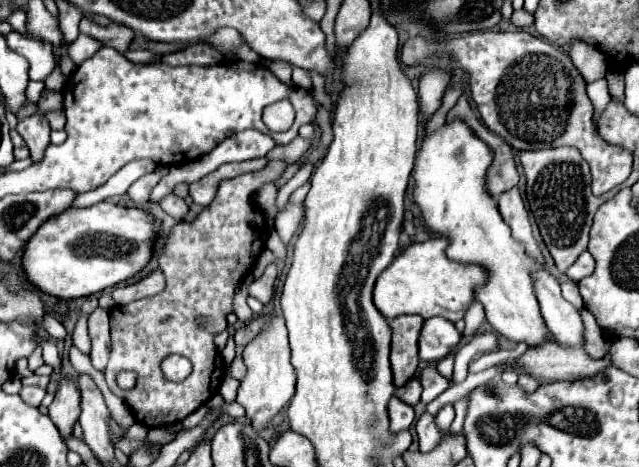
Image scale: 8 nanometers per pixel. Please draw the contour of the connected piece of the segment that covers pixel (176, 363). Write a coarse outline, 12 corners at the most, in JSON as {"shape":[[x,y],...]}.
{"shape":[[169,354],[161,362],[167,380],[181,382],[191,374],[185,356]]}

